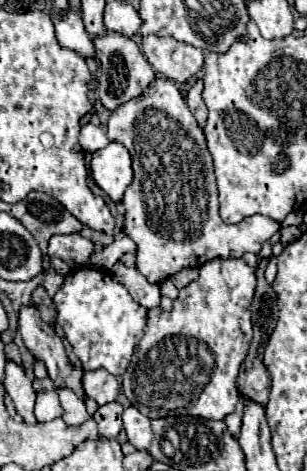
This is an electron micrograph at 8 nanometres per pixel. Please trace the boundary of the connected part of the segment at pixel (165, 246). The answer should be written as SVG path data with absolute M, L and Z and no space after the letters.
M155 78L147 92L115 108L107 122L107 134L109 140L121 142L129 150L133 160L135 178L125 190L123 198L123 206L127 210L123 228L125 234L137 244L137 270L151 284L159 284L161 280L173 276L183 268L197 268L199 264L213 258L241 258L245 252L257 254L261 246L271 240L271 236L281 228L279 222L263 214L247 216L239 224L225 224L219 218L213 158L207 150L203 130L187 108L187 102L183 100L175 82L171 82L169 78Z

